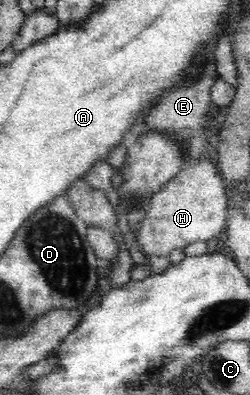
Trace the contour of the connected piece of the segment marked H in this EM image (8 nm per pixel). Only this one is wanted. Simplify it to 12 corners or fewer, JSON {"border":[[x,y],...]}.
{"border":[[193,157],[154,195],[135,236],[146,257],[217,238],[228,195]]}

